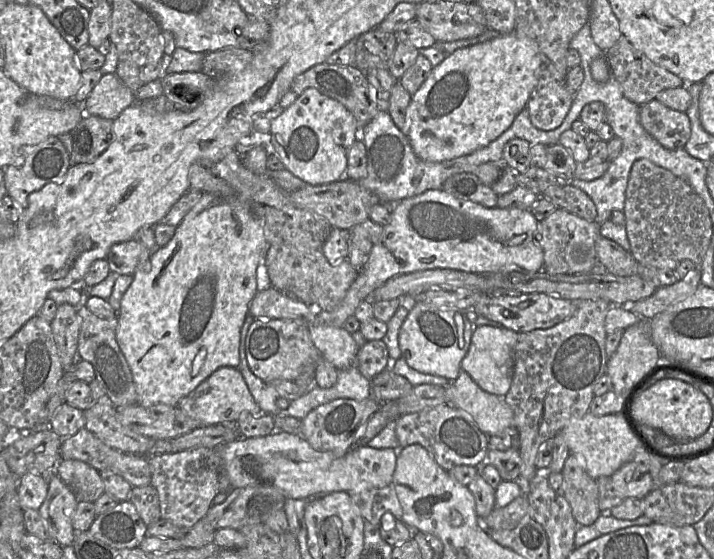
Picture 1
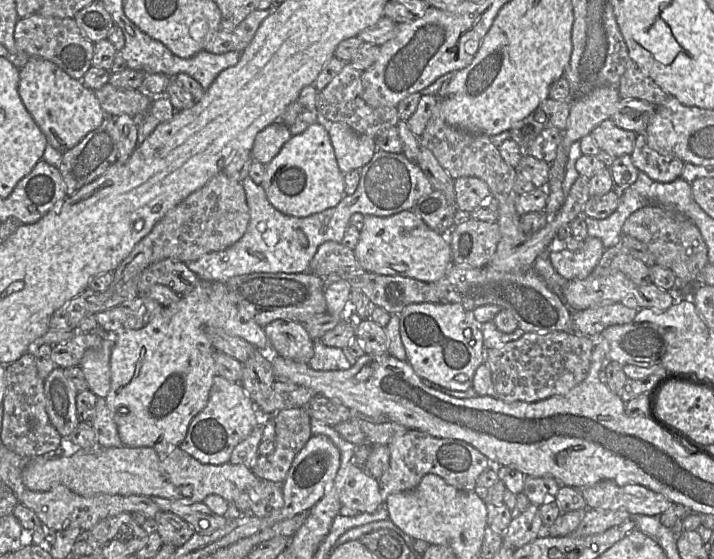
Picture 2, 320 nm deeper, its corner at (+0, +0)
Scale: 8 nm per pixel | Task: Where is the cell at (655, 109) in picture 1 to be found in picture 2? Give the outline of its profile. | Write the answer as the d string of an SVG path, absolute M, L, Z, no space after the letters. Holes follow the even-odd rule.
M644 133L637 134L631 157L639 171L661 183L669 183L681 177L685 165L681 159L662 155L649 147Z

